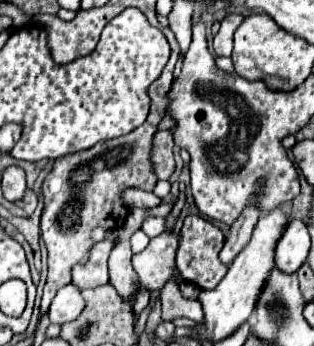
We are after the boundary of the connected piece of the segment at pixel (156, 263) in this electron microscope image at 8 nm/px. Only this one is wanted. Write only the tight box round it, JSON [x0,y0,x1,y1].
[132,231,182,291]

